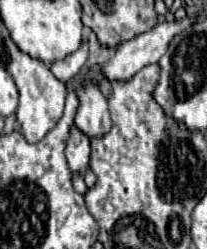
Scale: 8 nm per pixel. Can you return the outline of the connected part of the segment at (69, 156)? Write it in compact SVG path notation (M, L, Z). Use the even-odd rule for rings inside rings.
M72 127L66 143L66 161L72 175L84 175L90 163L90 141L76 127Z

